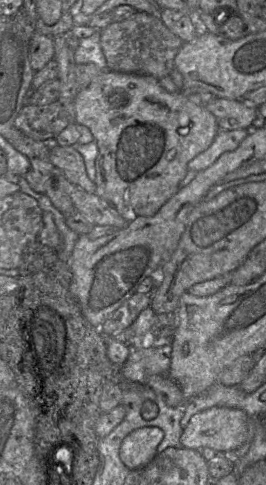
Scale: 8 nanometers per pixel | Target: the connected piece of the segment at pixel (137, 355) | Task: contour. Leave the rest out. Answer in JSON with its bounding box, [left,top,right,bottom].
[106,307,177,384]

